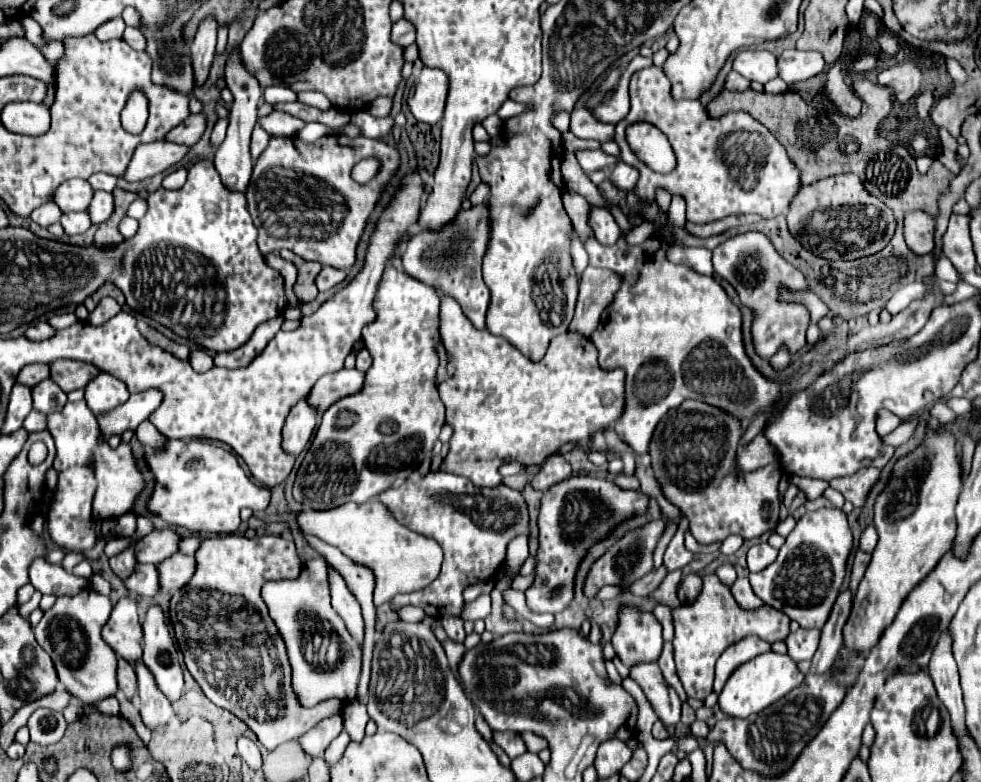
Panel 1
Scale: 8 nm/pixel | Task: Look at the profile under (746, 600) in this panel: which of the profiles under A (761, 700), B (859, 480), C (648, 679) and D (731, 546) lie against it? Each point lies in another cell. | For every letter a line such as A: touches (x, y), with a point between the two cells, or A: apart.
A: apart
B: apart
C: apart
D: apart

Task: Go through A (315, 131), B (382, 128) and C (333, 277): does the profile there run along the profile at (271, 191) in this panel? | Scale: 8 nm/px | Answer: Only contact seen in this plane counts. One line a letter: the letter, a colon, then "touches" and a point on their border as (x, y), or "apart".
A: touches (314, 139)
B: touches (370, 138)
C: touches (334, 267)

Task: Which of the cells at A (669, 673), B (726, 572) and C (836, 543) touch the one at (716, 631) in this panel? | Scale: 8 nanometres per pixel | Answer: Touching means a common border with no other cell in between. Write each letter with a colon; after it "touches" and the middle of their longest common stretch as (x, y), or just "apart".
A: touches (677, 672)
B: touches (720, 581)
C: touches (778, 610)

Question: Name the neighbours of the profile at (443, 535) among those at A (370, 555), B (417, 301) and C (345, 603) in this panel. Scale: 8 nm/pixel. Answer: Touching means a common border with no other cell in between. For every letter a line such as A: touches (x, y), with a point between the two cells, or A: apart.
A: touches (414, 532)
B: touches (396, 485)
C: apart

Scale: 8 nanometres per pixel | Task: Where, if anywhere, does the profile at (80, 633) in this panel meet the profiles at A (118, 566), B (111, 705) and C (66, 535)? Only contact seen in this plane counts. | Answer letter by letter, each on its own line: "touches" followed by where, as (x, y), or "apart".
A: apart
B: touches (105, 698)
C: apart

